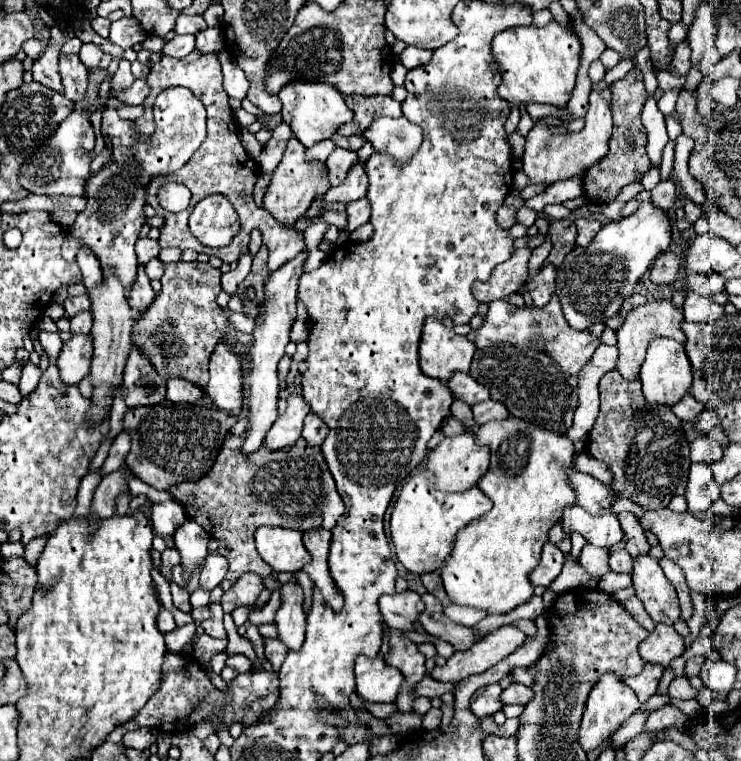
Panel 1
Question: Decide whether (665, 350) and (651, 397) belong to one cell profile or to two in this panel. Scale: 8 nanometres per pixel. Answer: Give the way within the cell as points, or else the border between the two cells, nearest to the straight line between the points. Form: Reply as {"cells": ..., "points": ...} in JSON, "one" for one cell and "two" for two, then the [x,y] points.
{"cells":"one","points":[[653,374]]}

